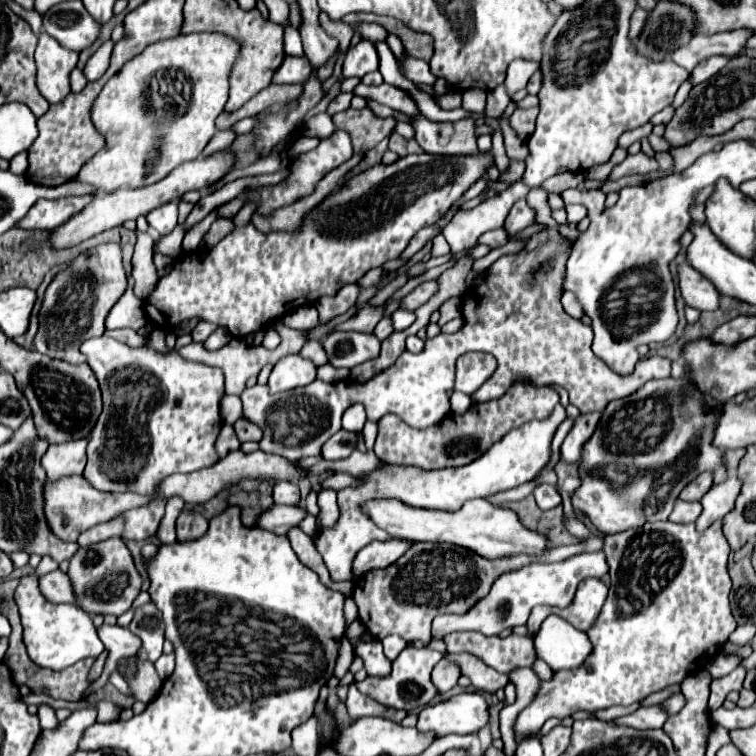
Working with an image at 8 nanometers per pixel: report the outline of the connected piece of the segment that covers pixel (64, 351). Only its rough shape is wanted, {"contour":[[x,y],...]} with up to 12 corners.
{"contour":[[119,243],[79,253],[49,283],[33,347],[83,363],[127,289]]}

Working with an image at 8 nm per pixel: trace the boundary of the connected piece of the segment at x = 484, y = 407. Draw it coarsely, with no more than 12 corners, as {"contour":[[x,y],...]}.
{"contour":[[551,387],[499,399],[413,429],[379,421],[375,455],[421,469],[461,467],[511,429],[545,419]]}

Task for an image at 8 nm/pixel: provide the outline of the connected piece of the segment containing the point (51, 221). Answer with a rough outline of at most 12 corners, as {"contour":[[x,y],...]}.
{"contour":[[93,197],[41,199],[19,229],[51,231]]}

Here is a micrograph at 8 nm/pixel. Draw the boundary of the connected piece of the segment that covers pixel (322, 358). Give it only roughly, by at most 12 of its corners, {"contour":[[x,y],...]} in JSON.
{"contour":[[319,341],[309,343],[299,355],[317,367],[327,363],[327,355]]}

